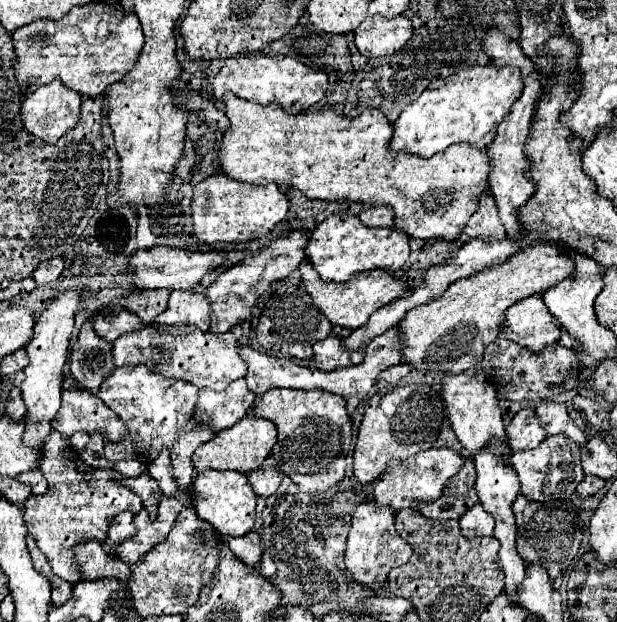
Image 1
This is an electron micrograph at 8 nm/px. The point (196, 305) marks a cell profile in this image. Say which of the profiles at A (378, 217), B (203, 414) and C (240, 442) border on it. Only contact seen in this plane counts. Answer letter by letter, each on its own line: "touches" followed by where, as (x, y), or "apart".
A: apart
B: apart
C: apart

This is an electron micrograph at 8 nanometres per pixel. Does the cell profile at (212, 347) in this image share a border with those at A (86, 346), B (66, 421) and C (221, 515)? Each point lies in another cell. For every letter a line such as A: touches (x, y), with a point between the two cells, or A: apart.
A: touches (112, 355)
B: apart
C: apart

